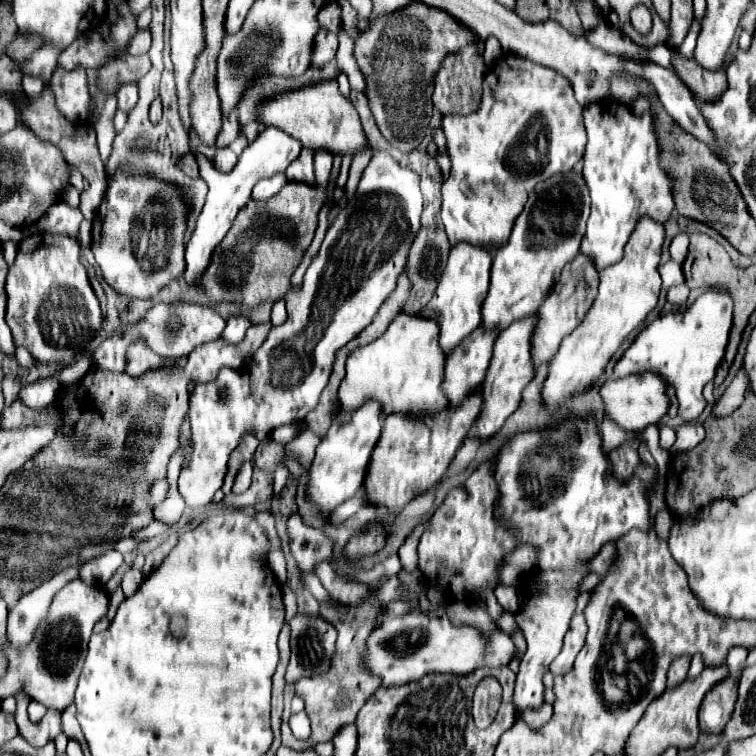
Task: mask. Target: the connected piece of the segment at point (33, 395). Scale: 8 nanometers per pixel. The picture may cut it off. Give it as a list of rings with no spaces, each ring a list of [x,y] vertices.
[[[48,377],[48,379],[38,379],[28,383],[26,387],[22,387],[20,391],[20,399],[26,407],[30,409],[44,409],[50,403],[54,403],[58,389],[60,389],[60,381],[56,377]]]

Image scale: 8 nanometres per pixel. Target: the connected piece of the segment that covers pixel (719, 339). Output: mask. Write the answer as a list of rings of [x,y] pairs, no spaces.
[[[726,291],[720,293],[704,293],[700,295],[686,311],[668,313],[652,321],[648,327],[640,331],[622,359],[616,363],[614,373],[618,377],[634,375],[640,371],[656,371],[674,385],[678,401],[680,401],[680,417],[684,421],[694,421],[706,407],[706,399],[702,397],[702,389],[706,383],[714,379],[716,367],[720,365],[726,345],[728,333],[732,327],[732,299]]]

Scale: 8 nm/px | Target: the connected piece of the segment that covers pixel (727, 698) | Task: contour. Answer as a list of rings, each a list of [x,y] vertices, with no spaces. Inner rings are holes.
[[[724,679],[724,683],[718,683],[704,697],[704,703],[700,707],[700,731],[722,733],[732,717],[736,699],[738,699],[738,691],[734,679]]]

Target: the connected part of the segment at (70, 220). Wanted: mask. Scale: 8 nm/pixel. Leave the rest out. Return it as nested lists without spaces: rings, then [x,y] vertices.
[[[60,201],[60,203],[52,205],[46,211],[44,219],[40,219],[36,225],[46,233],[60,233],[60,235],[76,237],[80,221],[82,221],[80,209],[72,209],[70,205]]]

